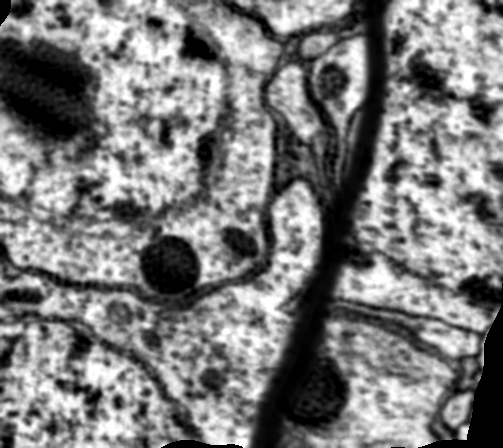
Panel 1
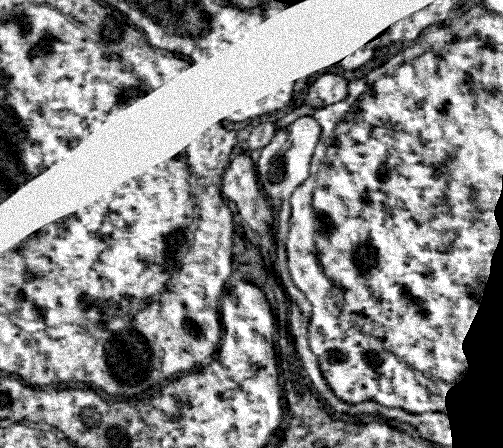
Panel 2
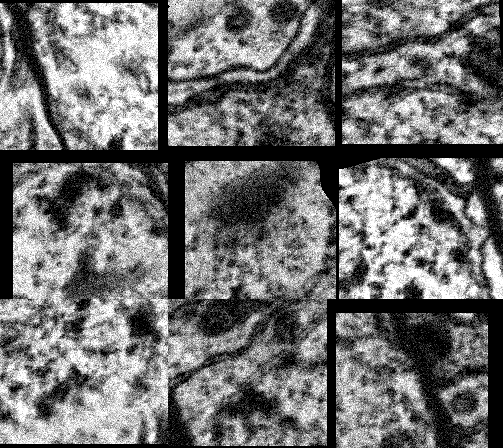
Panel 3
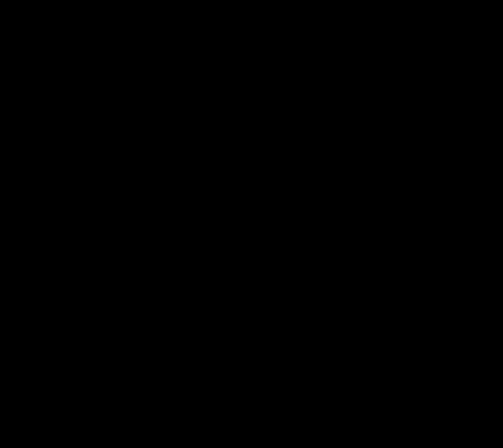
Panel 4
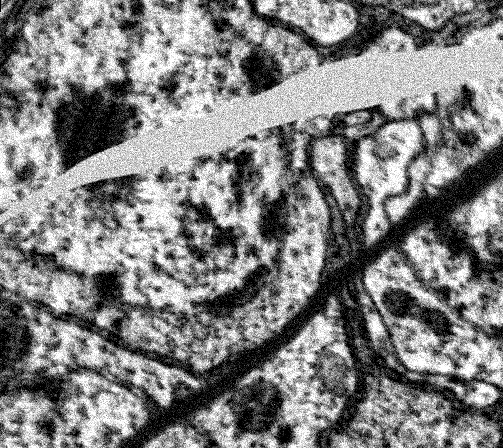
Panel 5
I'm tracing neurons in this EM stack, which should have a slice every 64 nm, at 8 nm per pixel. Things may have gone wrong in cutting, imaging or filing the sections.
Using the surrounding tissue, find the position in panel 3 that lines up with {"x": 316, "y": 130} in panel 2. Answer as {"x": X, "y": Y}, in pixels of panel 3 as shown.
{"x": 484, "y": 247}

